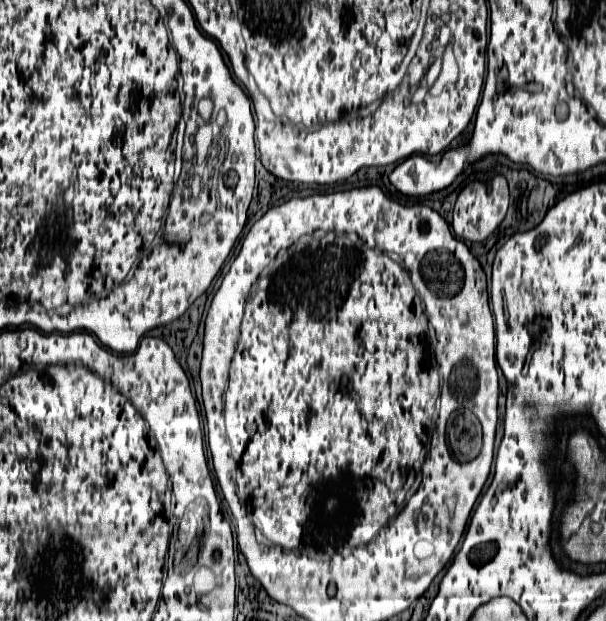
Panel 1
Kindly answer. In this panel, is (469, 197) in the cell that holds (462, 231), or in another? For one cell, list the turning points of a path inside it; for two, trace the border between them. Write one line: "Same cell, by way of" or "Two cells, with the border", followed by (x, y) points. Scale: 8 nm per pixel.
Same cell, by way of (462, 211)

